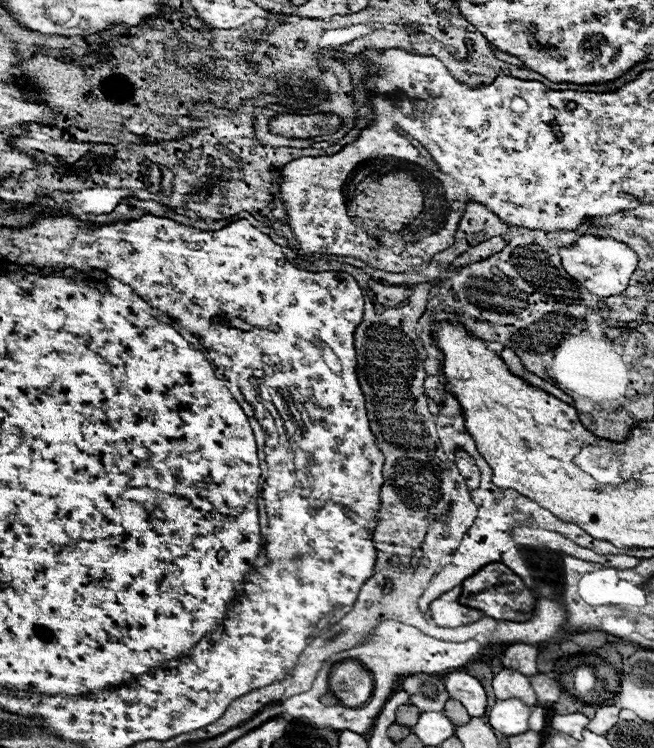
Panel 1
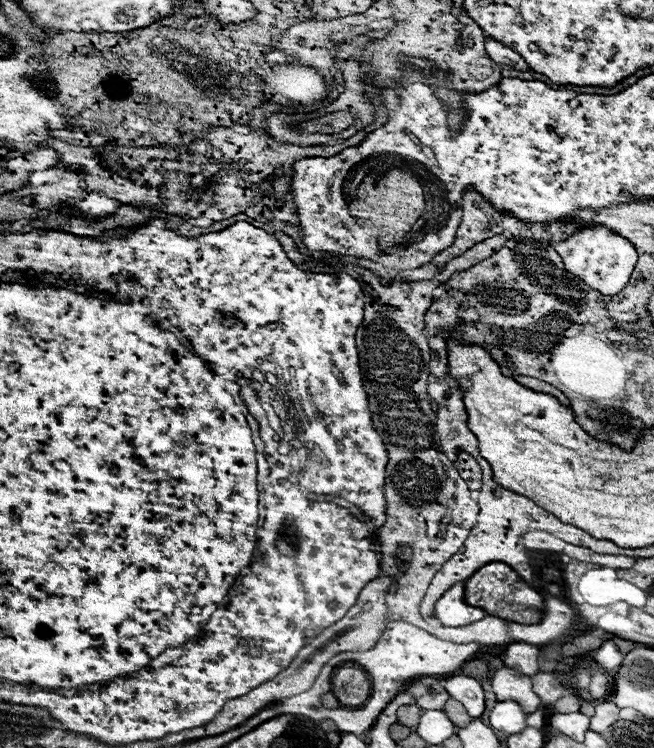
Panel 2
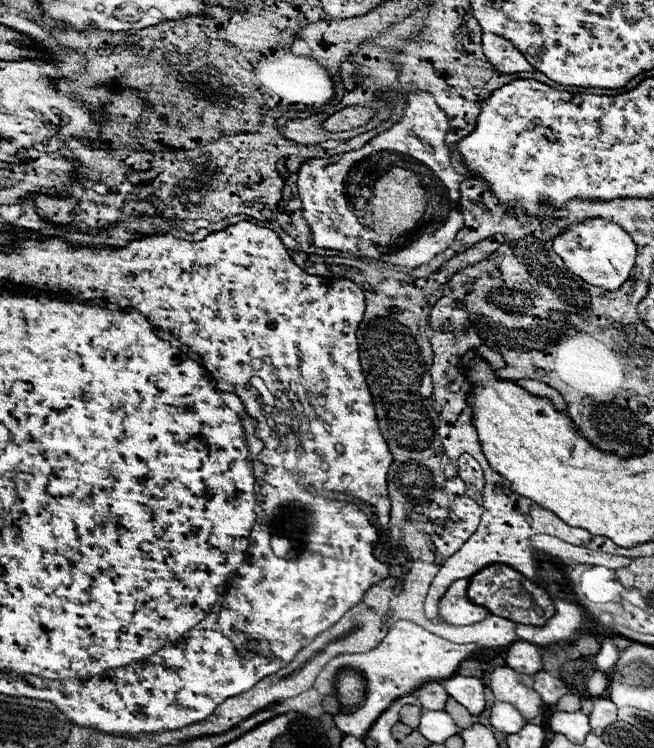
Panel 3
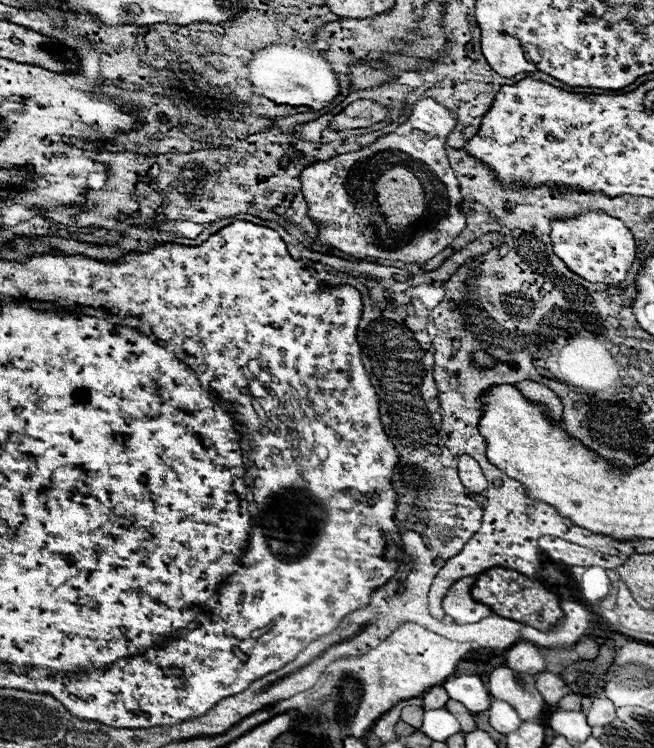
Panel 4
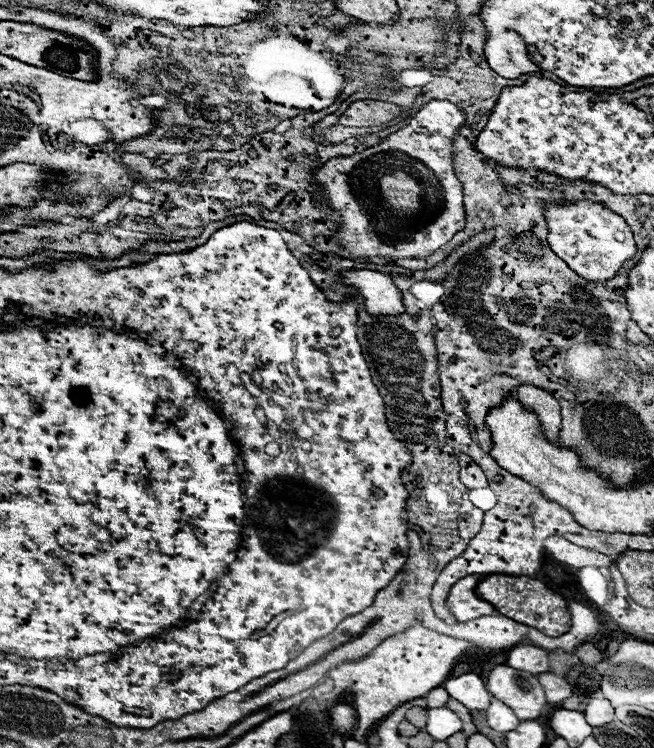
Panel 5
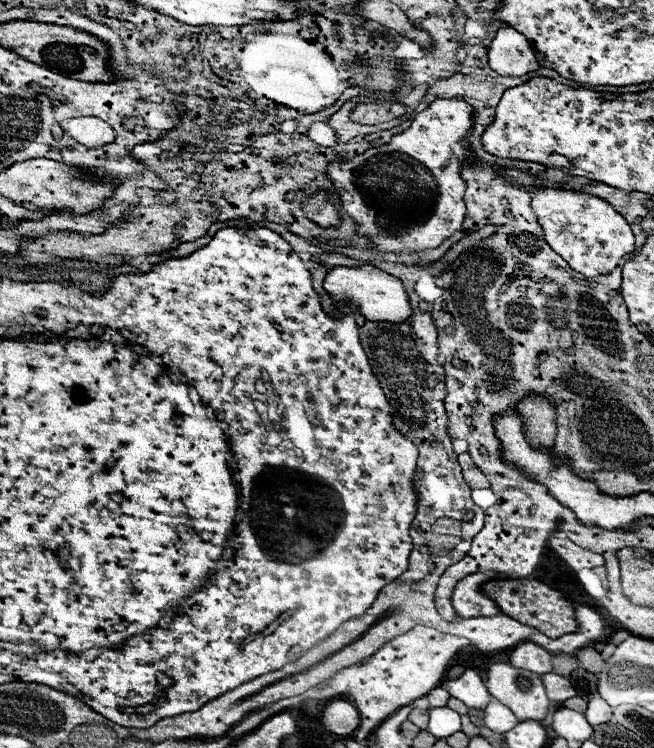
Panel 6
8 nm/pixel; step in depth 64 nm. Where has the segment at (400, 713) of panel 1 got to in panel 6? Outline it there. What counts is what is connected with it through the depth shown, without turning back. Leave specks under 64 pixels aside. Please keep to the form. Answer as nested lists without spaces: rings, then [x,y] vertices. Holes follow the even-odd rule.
[[[414,708],[414,710],[410,712],[408,720],[410,720],[412,724],[416,724],[420,730],[426,730],[426,726],[428,726],[428,710],[418,710],[418,708]]]

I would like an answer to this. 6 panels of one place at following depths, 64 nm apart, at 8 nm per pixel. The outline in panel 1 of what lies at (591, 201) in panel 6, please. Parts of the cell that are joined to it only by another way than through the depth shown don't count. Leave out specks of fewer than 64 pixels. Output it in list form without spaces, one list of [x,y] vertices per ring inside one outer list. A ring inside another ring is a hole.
[[[582,236],[574,246],[562,248],[560,256],[564,270],[572,278],[576,278],[588,292],[600,298],[622,294],[638,264],[636,254],[628,246],[622,246],[622,242],[614,242],[612,238],[598,238],[598,236]]]

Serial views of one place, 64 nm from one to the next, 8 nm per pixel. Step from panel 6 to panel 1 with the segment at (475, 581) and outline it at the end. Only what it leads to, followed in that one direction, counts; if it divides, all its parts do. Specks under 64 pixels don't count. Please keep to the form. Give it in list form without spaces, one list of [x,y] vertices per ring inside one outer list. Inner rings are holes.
[[[460,586],[452,588],[450,592],[442,594],[440,598],[436,598],[434,602],[430,602],[430,618],[444,628],[456,628],[456,626],[464,626],[464,624],[472,624],[474,620],[480,620],[484,614],[480,610],[462,606],[458,602],[458,594],[460,594]]]

